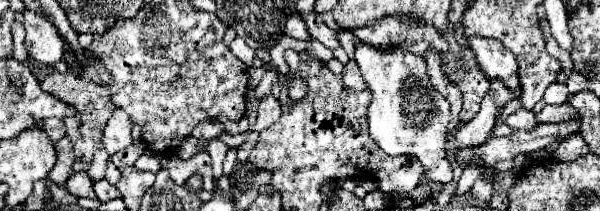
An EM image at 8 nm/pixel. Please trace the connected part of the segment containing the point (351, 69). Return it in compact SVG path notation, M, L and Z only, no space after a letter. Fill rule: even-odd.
M350 59L346 65L344 65L344 73L342 73L342 81L346 87L352 87L356 91L360 89L366 89L366 83L362 79L362 73L358 69L358 63L354 59Z

